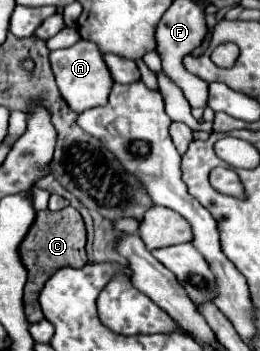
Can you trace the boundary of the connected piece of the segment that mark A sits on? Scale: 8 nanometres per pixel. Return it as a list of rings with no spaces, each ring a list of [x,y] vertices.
[[[80,39],[72,47],[56,49],[50,53],[50,65],[52,65],[52,73],[56,77],[56,85],[62,93],[62,97],[68,101],[68,105],[76,113],[82,113],[90,107],[106,105],[110,89],[114,85],[114,79],[102,59],[102,51],[98,49],[98,45],[94,45],[92,41]]]

